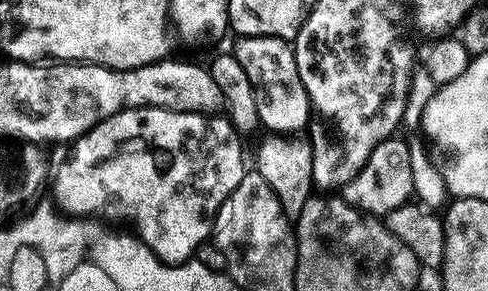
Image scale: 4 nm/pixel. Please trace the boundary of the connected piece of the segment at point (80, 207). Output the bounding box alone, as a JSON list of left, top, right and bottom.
[50,107,246,264]

